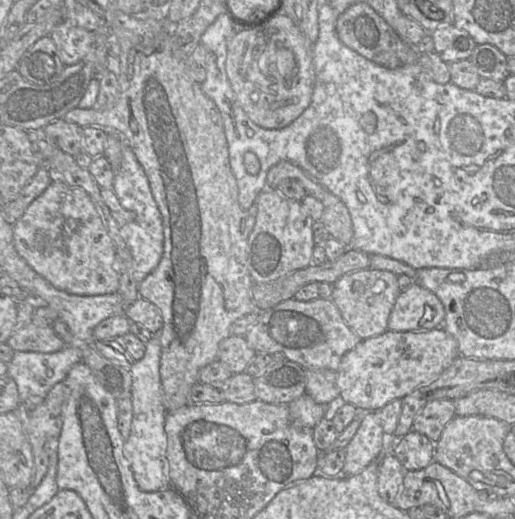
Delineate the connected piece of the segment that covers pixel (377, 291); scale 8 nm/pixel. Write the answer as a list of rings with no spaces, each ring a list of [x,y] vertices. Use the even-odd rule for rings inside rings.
[[[366,268],[345,274],[333,283],[331,299],[346,324],[363,340],[388,329],[388,319],[399,293],[398,275],[387,270]]]

